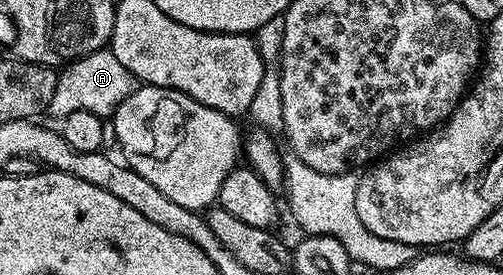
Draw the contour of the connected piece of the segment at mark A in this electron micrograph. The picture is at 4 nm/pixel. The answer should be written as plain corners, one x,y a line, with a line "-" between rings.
105,47
85,55
82,59
74,60
59,72
48,111
56,119
82,111
96,113
106,119
113,116
115,109
127,100
139,85
138,78
131,70
126,69
116,55

